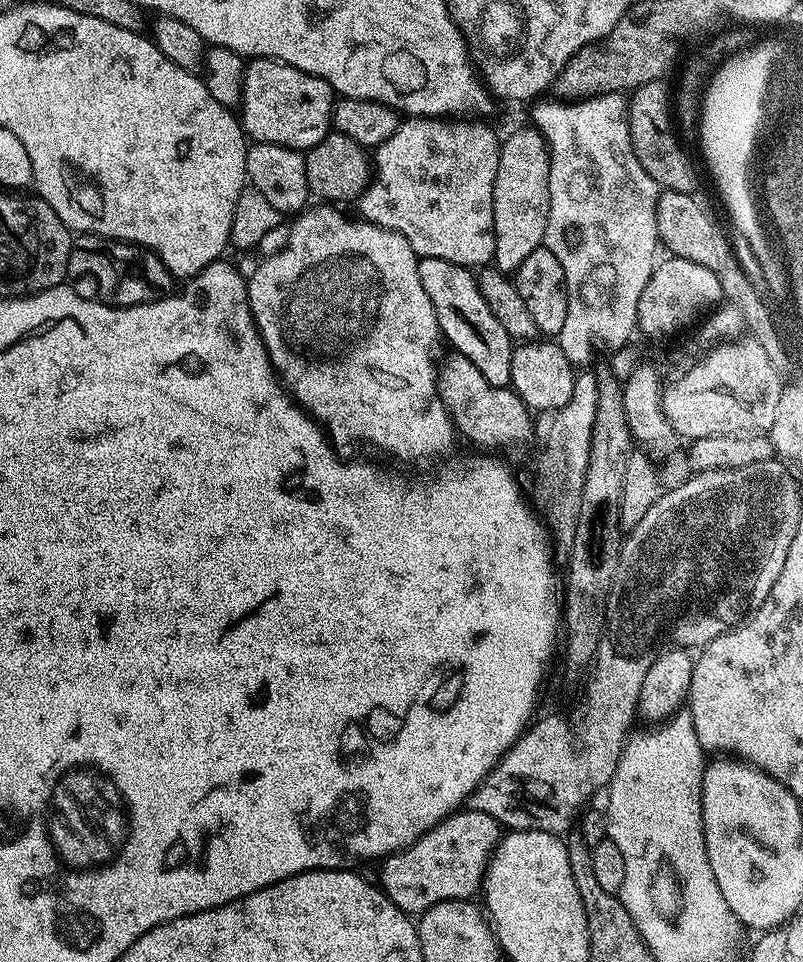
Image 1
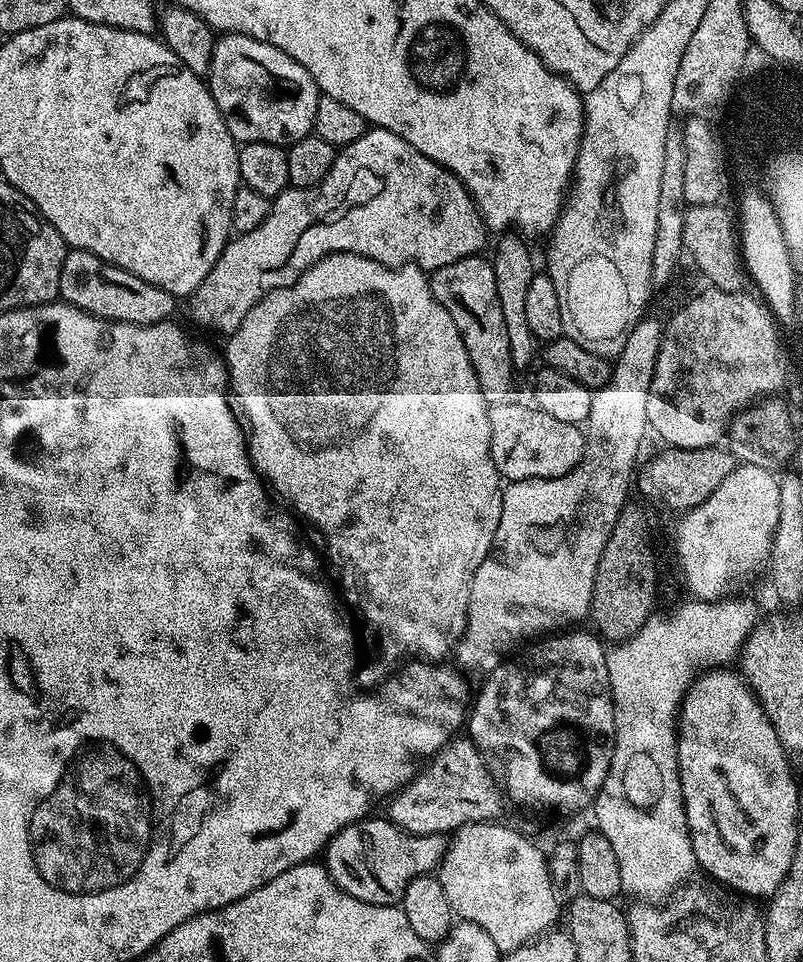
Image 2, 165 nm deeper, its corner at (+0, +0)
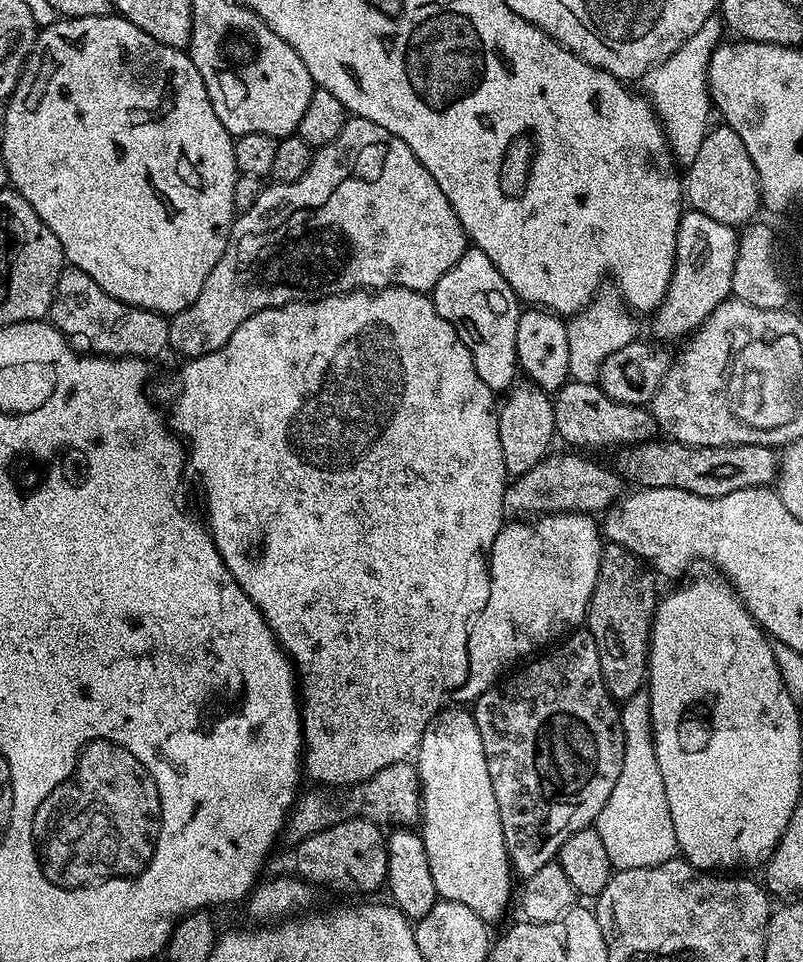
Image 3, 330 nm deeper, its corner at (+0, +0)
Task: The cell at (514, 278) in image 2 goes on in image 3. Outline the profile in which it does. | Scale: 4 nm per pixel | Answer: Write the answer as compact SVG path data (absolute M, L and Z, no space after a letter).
M531 382L513 384L503 397L498 408L498 442L502 442L502 458L506 462L509 477L526 474L549 455L552 436L554 440L557 435L552 401L549 393L541 392Z

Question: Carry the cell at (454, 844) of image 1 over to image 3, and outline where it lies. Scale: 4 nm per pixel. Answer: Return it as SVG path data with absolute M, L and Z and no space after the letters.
M354 819L346 822L338 822L310 838L306 838L301 844L295 845L296 869L295 875L299 879L313 885L325 884L336 892L376 892L385 887L388 878L388 845L381 825L372 824L368 820Z

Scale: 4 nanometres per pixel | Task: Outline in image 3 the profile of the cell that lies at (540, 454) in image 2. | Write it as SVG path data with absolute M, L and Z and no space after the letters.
M653 438L645 440L643 444L621 447L616 454L615 471L625 481L633 480L636 483L633 485L640 488L677 488L710 498L734 494L734 490L763 488L771 485L778 476L777 449L766 444L727 444L725 448L692 448L689 444Z

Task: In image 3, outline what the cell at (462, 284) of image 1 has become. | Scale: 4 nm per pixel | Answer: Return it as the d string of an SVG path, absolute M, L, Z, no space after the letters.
M469 246L462 258L438 278L430 295L438 314L454 325L458 338L470 350L478 378L490 386L493 394L507 393L518 380L516 339L522 304L510 282L498 274L498 266L480 248Z

